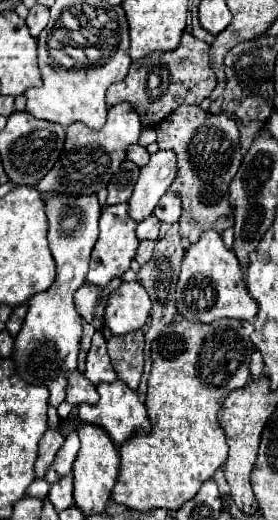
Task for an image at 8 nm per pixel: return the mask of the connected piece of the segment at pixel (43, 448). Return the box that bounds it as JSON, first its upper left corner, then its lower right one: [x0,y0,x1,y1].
[35,426,65,478]

